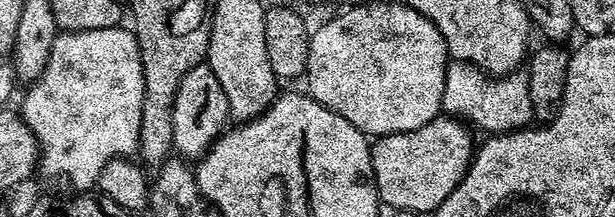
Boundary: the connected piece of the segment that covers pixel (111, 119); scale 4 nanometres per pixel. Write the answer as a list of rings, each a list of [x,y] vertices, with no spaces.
[[[126,26],[56,34],[45,69],[28,87],[21,114],[39,140],[42,170],[64,175],[76,192],[90,192],[109,160],[130,156],[138,148],[146,85],[138,41]]]

